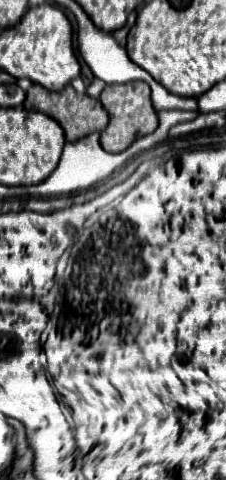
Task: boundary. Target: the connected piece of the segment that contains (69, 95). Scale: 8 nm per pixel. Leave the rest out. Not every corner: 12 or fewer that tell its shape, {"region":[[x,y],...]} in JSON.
{"region":[[72,85],[26,91],[26,109],[56,119],[66,141],[108,125],[98,99]]}

